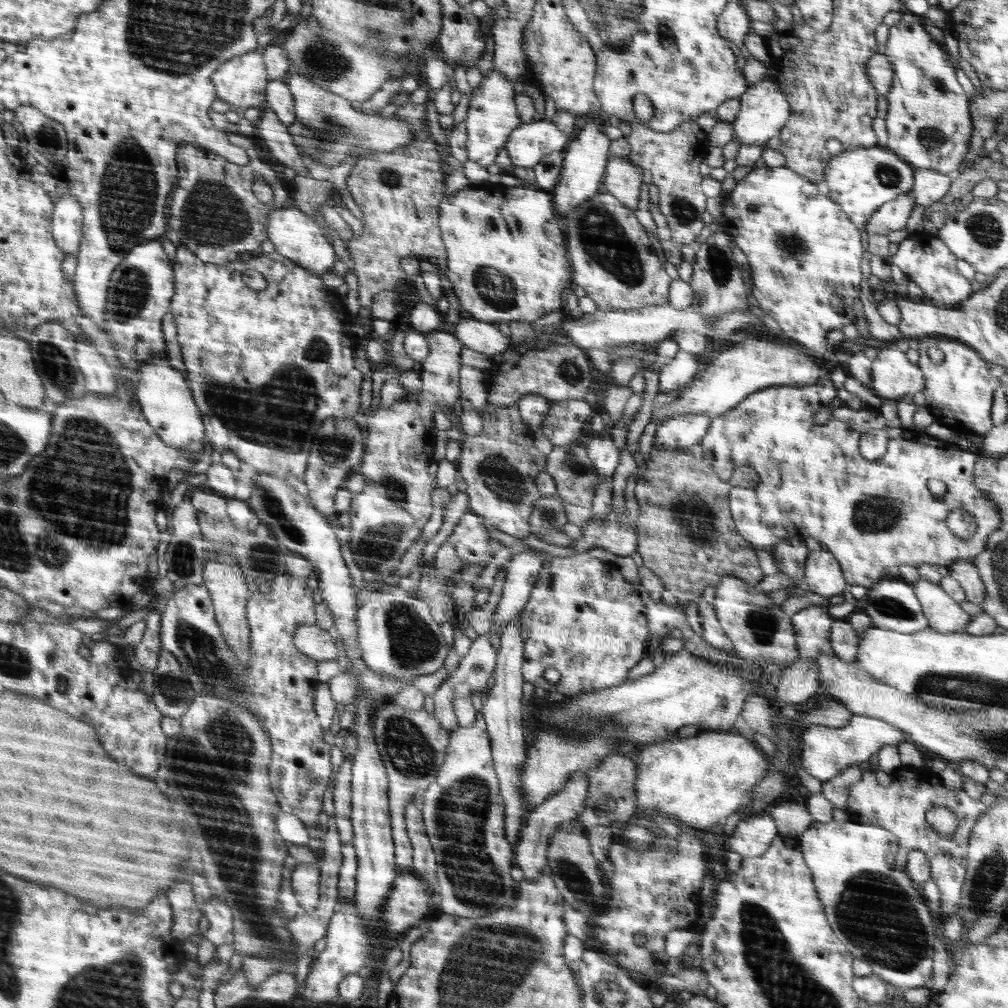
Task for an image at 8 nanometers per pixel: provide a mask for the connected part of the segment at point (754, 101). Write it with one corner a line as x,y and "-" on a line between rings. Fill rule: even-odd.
764,79
749,86
748,92
739,99
741,103
740,112
732,122
734,134
736,134
734,140
739,145
767,145
770,139
779,137
785,127
785,122
792,116
792,105
788,102
788,96
784,96
784,94
781,86
772,80

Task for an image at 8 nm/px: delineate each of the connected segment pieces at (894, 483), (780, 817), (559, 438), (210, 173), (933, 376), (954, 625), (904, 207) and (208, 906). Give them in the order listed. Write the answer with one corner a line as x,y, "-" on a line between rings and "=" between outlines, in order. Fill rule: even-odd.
823,378
813,385
802,388
798,386
769,386
758,392
754,392
754,394
750,394
750,396
747,396
742,402
739,402
733,409
728,409
721,415
714,416
711,419
712,424
709,426
708,432
705,433
705,436
700,442
703,448
703,457
706,459
706,462
710,463
710,466
713,467
713,469
717,471
717,474
726,482
730,480
730,477
734,474
734,470
736,470
738,466
750,466
750,468
756,470
760,477
760,483
758,483
756,488
733,486
729,490
729,509
732,511
737,530
741,533
742,538
745,538
752,547
761,549
772,548
772,546
776,546
778,542
784,542
786,539
792,537
803,538
803,541
804,538
815,538
816,541
821,541
822,544
826,545
825,547
828,548
828,551
838,561
842,562
842,571
845,572
846,583
849,583
851,586
862,586
867,590
887,578
887,569
891,566
910,565
916,567
922,564
938,564
948,567
958,560
973,560
978,554
981,554
986,548
989,534
998,530
998,527
1001,525
1001,516
997,504
975,487
973,472
975,462
979,457
977,450
962,450
956,443
935,439
930,435
926,438
926,442
924,442
924,440
916,440
916,442
914,442
914,440
904,440
904,438
890,438
890,440
888,440
886,454
884,454
880,460
866,460
861,455
859,449
861,437
871,430
884,430
886,422
884,422
882,414
878,412
878,408
871,405
867,405
866,409
860,411
850,409
850,407
842,403
840,403
839,406
830,407
830,402
834,400
834,396
836,396
836,390
834,390
832,382
826,382
-
820,408
823,408
821,412
824,413
827,421
825,425
816,426
814,416
816,416
816,412
818,412
-
931,478
944,481
947,490
943,496
930,493
927,486
-
954,508
965,508
966,512
969,512
977,523
976,532
968,541
963,541
960,537
957,538
946,526
946,518
948,518
948,514
950,514
=
779,800
768,808
765,813
774,819
781,835
790,837
801,836
815,822
808,809
797,802
781,802
=
581,400
549,401
548,416
541,426
548,440
554,445
564,446
574,444
580,436
584,422
590,416
584,416
586,405
=
229,132
228,140
234,147
241,147
250,157
248,164
239,165
238,163
230,162
224,155
220,155
214,151
208,151
206,148
196,147
188,143
180,146
180,151
177,153
178,161
178,188
174,190
173,198
170,200
170,219
169,225
171,230
175,230
179,241
189,247
191,251
199,259
205,263
214,263
215,265
230,265
238,260
240,252
250,252
254,248
258,248
268,233
268,220
273,212
285,208
295,207
297,204
292,204
288,190
282,186
278,174
272,170
272,164
264,164
264,160
258,160
259,154
256,154
252,142
248,137
239,135
237,132
-
262,176
264,180
272,188
274,200
264,204
258,198
254,198
252,194
252,182
=
930,337
920,340
919,369
925,378
924,388
925,407
935,418
948,426
960,436
967,434
985,435
992,427
991,406
994,391
1001,385
999,378
994,378
989,372
990,364
980,357
976,350
956,339
-
937,348
944,354
942,362
932,362
928,350
=
919,579
912,584
929,628
943,633
964,632
975,610
956,602
939,585
=
911,190
901,194
894,201
886,202
871,221
863,226
865,228
863,236
867,239
873,234
887,235
892,230
905,228
915,206
915,197
=
214,896
203,904
203,914
208,918
210,928
202,935
215,947
233,944
233,914
230,906

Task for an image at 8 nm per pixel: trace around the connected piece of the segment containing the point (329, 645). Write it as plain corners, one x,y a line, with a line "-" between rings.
305,625
298,628
293,641
299,651
315,661
336,660
339,656
333,632
316,625

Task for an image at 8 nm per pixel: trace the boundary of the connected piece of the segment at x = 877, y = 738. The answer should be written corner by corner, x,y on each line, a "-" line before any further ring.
853,715
849,724
842,728
811,726
799,733
800,760
810,776
822,782
827,781
838,776
845,768
869,761
883,746
898,746
905,740
902,732
886,721
864,715

